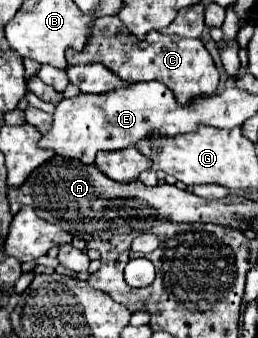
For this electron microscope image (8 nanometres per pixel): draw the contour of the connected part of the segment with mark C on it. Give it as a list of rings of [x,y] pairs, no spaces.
[[[116,16],[98,18],[92,26],[92,34],[84,50],[78,52],[68,49],[66,61],[69,66],[100,62],[108,70],[124,78],[124,82],[128,84],[158,80],[176,94],[176,100],[180,104],[186,104],[196,96],[214,94],[220,80],[218,68],[214,66],[214,60],[204,48],[202,40],[184,40],[180,36],[164,36],[160,32],[150,32],[144,40],[138,40],[134,34],[128,34],[124,24]]]

